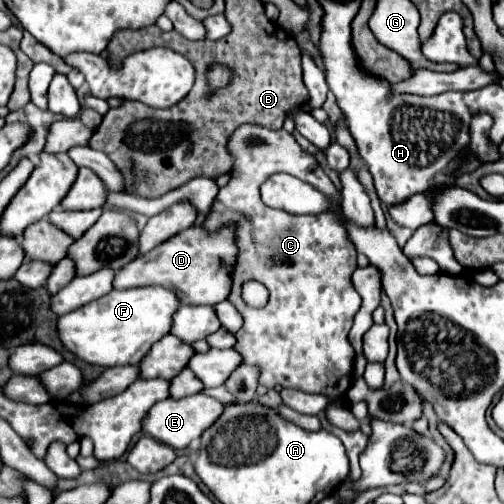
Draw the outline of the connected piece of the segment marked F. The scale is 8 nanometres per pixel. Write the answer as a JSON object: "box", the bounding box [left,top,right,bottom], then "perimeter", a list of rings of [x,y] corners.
{"box":[58,285,178,367],"perimeter":[[[160,285],[134,287],[112,293],[66,313],[58,321],[58,335],[68,351],[86,363],[116,367],[116,365],[138,365],[150,347],[170,333],[172,315],[178,311],[178,297]]]}

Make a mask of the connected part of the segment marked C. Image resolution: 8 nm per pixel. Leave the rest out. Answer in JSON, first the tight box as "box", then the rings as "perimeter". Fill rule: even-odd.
{"box":[204,125,360,431],"perimeter":[[[242,125],[236,129],[236,135],[230,137],[228,143],[230,153],[234,155],[234,167],[232,167],[232,179],[226,187],[220,189],[210,217],[204,221],[204,227],[214,231],[222,227],[224,223],[238,223],[238,263],[234,271],[234,285],[230,293],[230,301],[238,307],[238,311],[244,317],[242,329],[236,333],[236,351],[242,353],[244,363],[258,365],[262,369],[260,373],[260,385],[272,389],[276,385],[280,387],[294,387],[308,393],[326,395],[330,399],[330,405],[326,409],[326,419],[344,431],[356,431],[360,427],[358,419],[352,415],[348,405],[348,389],[352,387],[352,375],[354,375],[354,349],[348,341],[348,331],[352,327],[352,317],[356,315],[356,309],[360,309],[360,295],[352,285],[352,273],[356,269],[356,249],[352,241],[348,241],[348,235],[344,233],[344,227],[338,223],[338,219],[332,213],[322,215],[292,215],[280,209],[272,209],[262,203],[260,199],[260,185],[268,179],[272,173],[290,173],[304,181],[310,181],[312,185],[332,185],[328,175],[320,169],[318,161],[306,153],[296,139],[280,131],[270,131],[260,125]],[[246,281],[258,281],[266,285],[270,299],[264,307],[256,309],[244,303],[242,299],[242,285]]]}

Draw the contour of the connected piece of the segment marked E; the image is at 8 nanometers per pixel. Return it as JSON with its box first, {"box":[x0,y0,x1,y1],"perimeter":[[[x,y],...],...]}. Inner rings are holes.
{"box":[144,393,224,449],"perimeter":[[[196,393],[190,397],[182,397],[182,399],[164,399],[160,403],[156,403],[148,417],[144,419],[144,433],[148,433],[150,437],[158,439],[160,443],[166,443],[174,449],[186,449],[194,439],[198,439],[220,415],[224,413],[224,405],[220,401],[216,401],[210,395],[204,393]]]}

